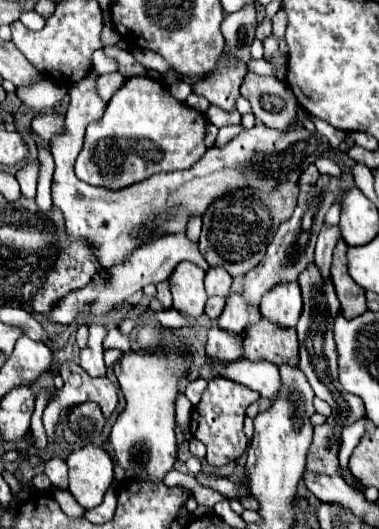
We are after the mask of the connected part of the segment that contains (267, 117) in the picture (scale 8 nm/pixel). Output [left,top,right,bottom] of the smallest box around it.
[240,72,300,130]

